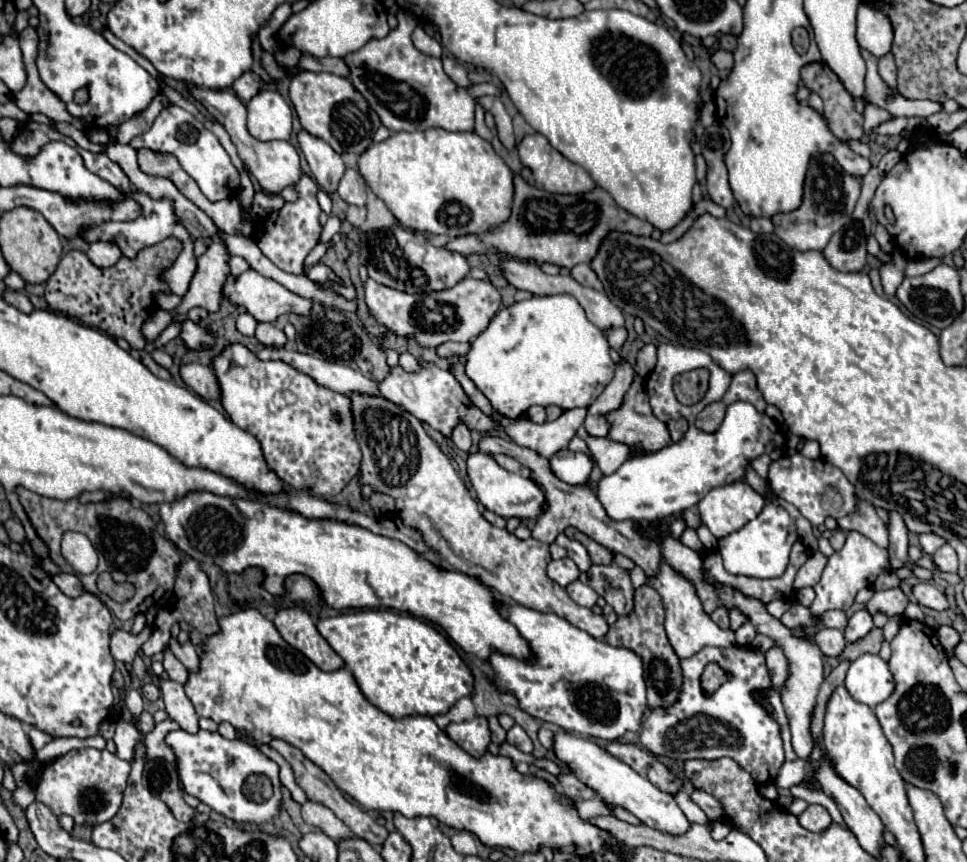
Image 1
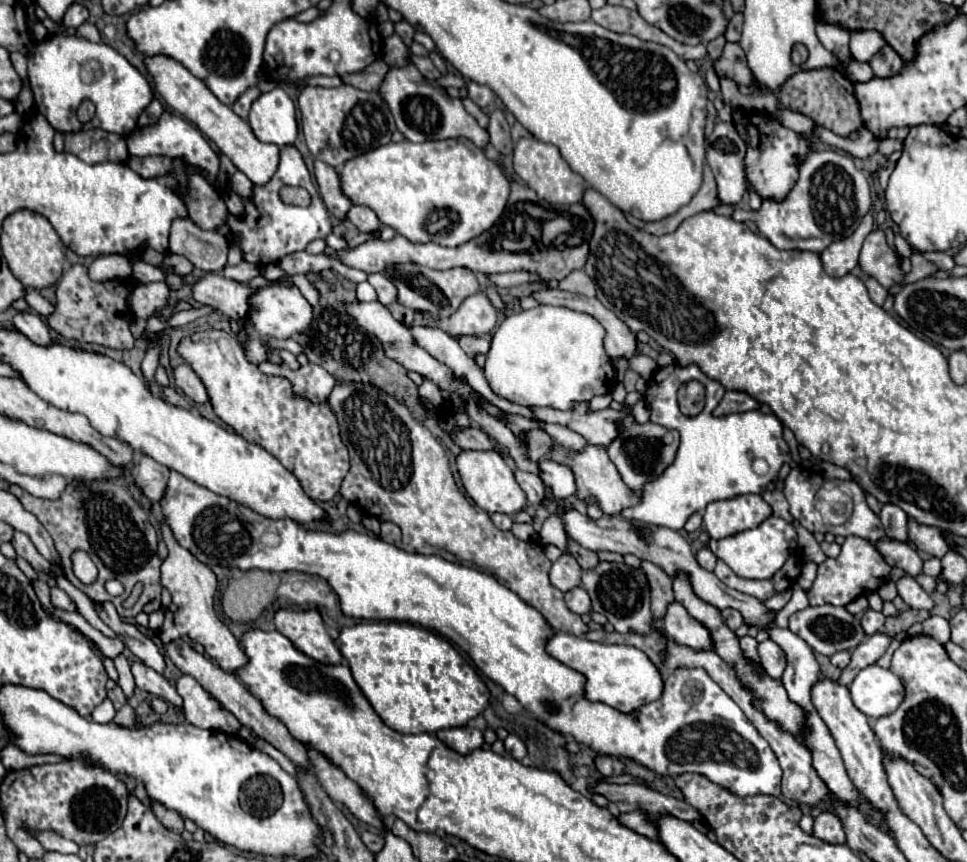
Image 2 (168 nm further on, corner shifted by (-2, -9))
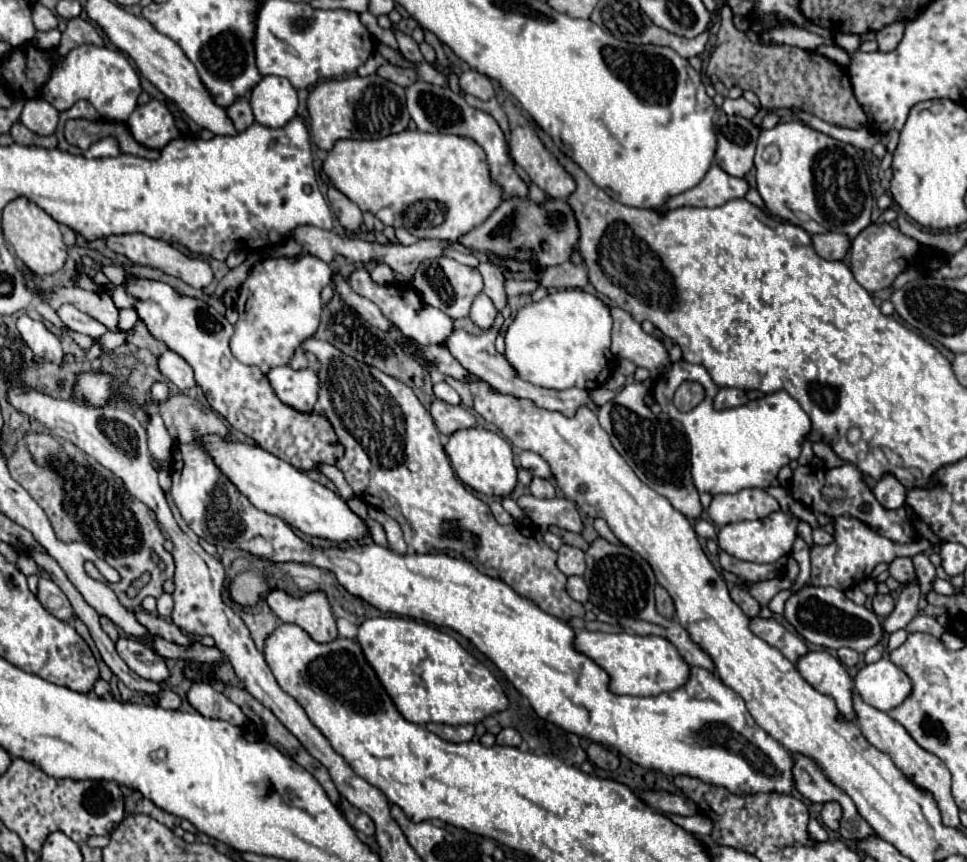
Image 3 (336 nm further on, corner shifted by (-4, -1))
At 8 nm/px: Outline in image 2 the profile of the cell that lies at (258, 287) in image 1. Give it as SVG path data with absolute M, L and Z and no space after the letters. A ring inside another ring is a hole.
M208 273L194 283L192 293L200 305L208 305L230 319L242 319L250 313L250 293L254 293L254 289L240 281Z

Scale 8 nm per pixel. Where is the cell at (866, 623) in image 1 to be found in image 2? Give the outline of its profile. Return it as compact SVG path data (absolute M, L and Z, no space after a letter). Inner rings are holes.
M866 609L866 613L864 613L864 617L862 617L862 629L864 629L864 633L866 635L874 635L874 633L878 633L880 629L882 629L882 625L884 625L884 615L882 613L876 613L876 611L872 611L872 609Z

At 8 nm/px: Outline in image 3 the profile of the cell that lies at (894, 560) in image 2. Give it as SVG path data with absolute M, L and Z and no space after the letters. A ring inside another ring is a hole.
M918 553L916 557L912 557L912 561L914 561L914 569L916 569L916 579L918 579L918 585L920 585L920 591L922 591L920 609L924 609L928 605L926 603L926 595L932 591L932 583L936 579L936 571L934 571L934 565L930 563L930 559L924 553Z

